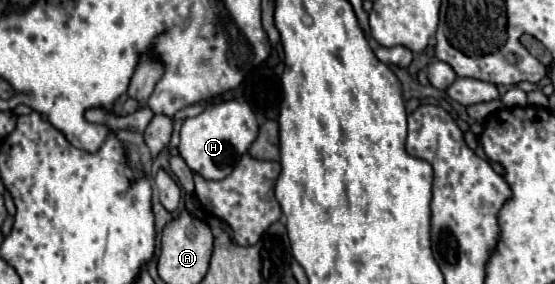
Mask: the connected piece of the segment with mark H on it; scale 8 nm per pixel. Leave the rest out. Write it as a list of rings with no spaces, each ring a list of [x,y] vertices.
[[[228,100],[220,104],[208,104],[198,116],[186,118],[180,128],[180,156],[190,170],[202,174],[206,180],[226,178],[242,154],[258,136],[258,122],[252,108],[246,102]]]

